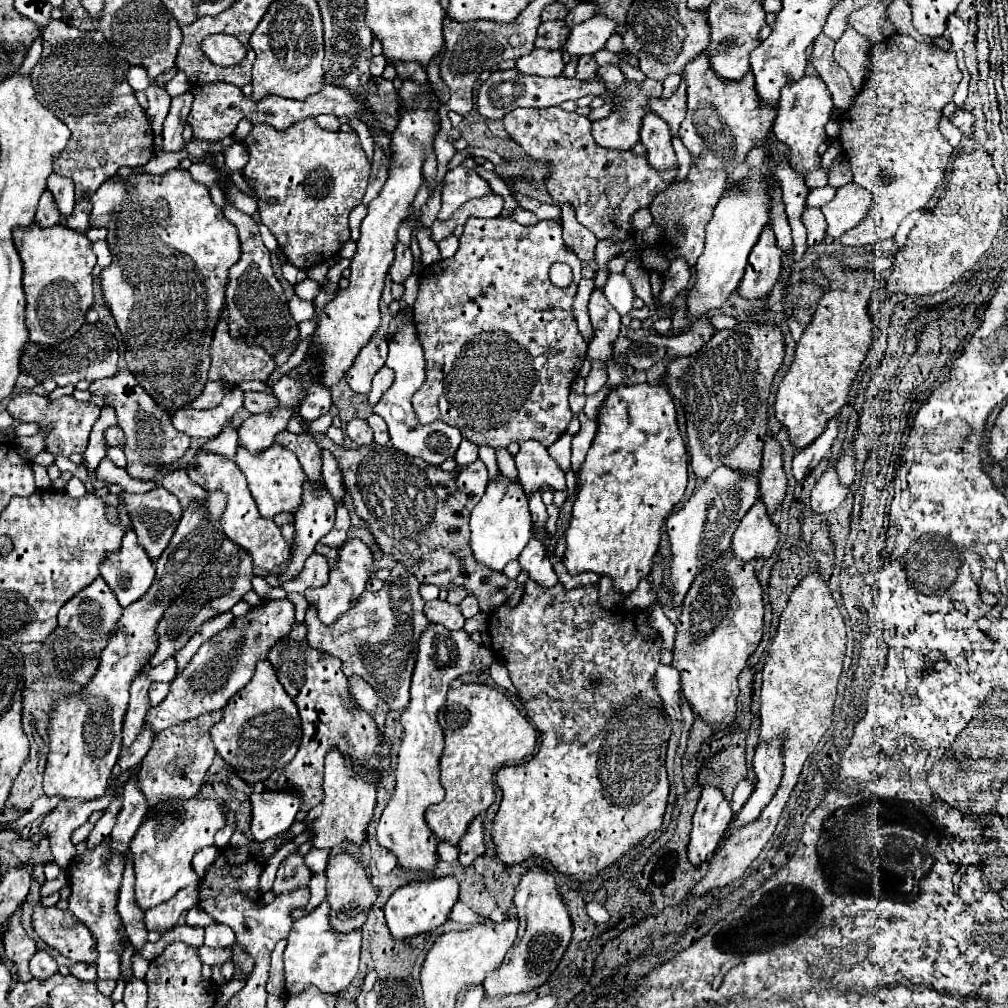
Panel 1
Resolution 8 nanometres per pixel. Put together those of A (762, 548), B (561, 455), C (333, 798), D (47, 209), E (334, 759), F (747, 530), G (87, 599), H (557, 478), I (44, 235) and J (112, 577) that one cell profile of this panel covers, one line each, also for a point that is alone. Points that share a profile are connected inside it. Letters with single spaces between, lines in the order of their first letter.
A F
B
C E
D
G
H
I
J

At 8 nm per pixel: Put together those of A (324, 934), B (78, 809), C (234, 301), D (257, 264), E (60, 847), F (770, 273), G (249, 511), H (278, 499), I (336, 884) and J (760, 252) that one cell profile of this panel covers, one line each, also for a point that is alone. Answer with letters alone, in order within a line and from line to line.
A
B E
C D
F J
G
H
I

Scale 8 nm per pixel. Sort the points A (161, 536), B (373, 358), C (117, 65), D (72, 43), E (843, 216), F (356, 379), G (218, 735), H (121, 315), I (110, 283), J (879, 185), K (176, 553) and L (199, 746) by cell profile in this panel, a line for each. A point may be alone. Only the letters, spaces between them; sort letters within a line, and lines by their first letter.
A
B F
C D
E
G
H I
J
K
L

